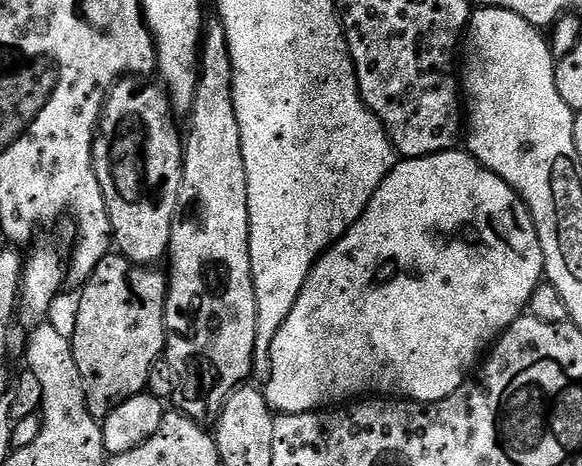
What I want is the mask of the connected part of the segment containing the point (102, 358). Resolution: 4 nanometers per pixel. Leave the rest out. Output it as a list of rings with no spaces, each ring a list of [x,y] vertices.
[[[120,255],[105,257],[95,267],[88,281],[80,286],[77,318],[73,321],[71,344],[79,375],[85,380],[85,398],[92,417],[103,419],[119,403],[127,403],[135,395],[146,392],[151,367],[162,360],[165,351],[165,291],[167,277],[160,268],[137,265]]]

